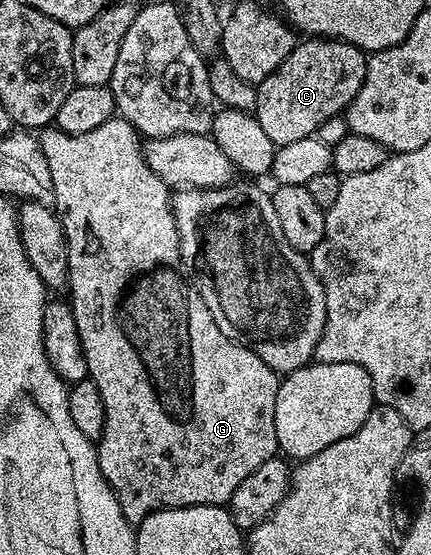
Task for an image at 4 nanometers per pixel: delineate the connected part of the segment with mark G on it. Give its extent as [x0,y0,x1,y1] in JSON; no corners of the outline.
[37,117,280,526]

